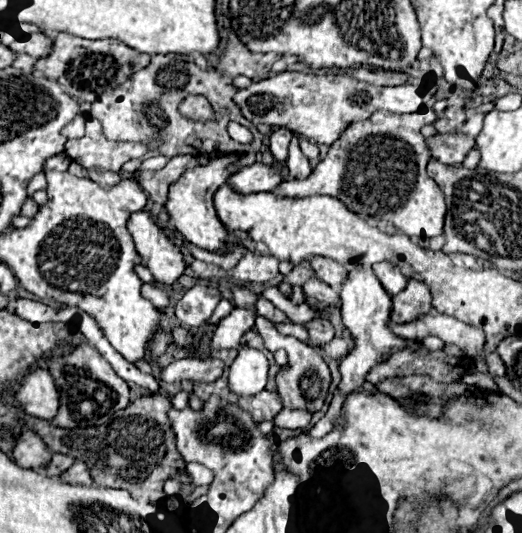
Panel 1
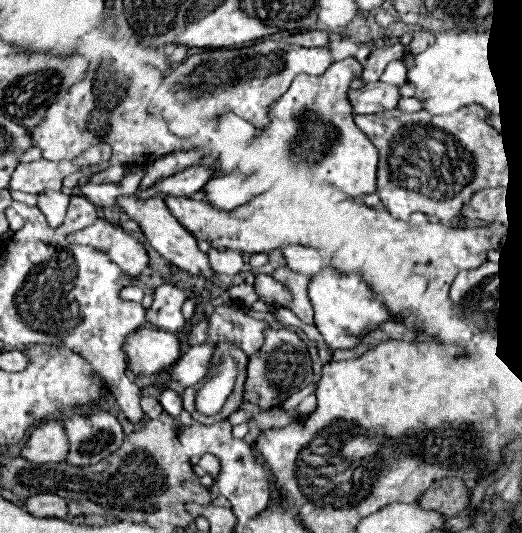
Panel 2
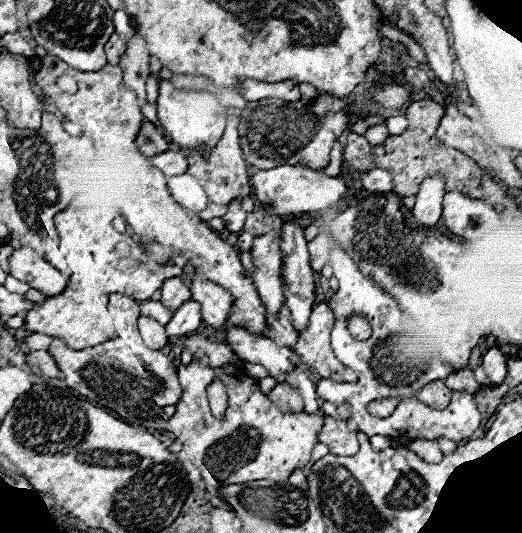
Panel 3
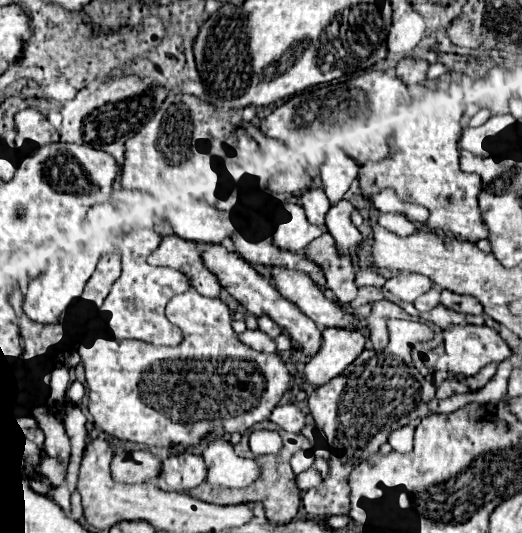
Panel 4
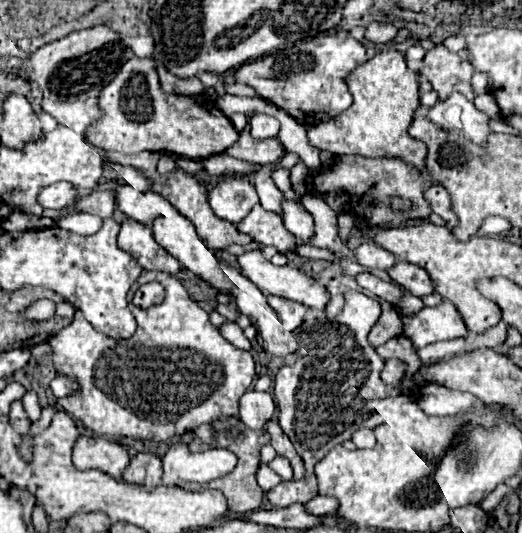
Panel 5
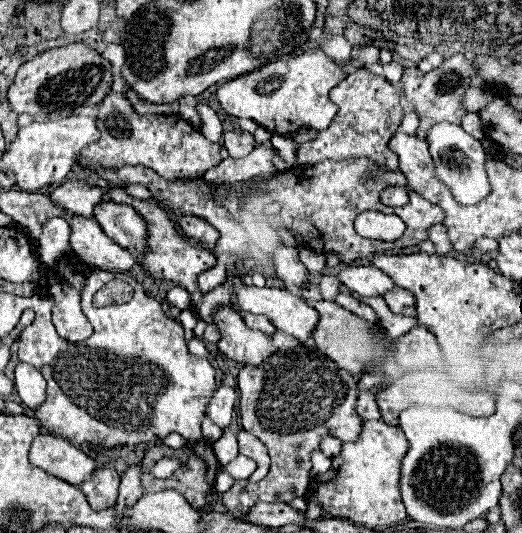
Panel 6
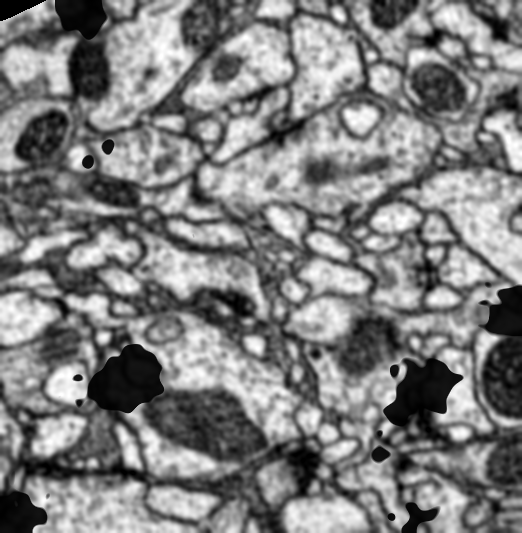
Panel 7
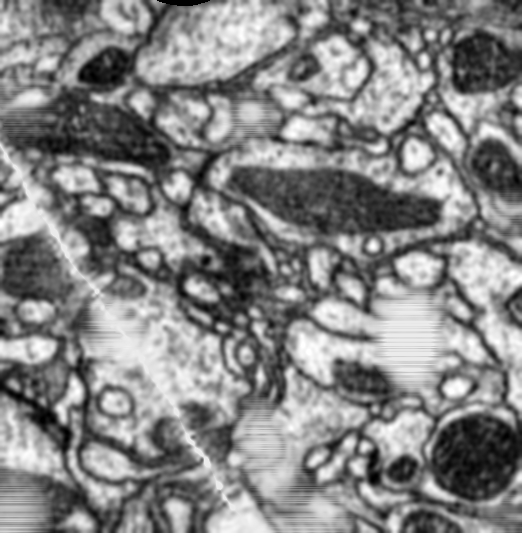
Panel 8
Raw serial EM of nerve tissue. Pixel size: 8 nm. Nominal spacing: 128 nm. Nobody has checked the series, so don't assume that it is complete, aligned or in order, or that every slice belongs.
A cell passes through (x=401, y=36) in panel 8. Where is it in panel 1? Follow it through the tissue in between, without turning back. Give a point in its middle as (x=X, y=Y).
(x=385, y=79)

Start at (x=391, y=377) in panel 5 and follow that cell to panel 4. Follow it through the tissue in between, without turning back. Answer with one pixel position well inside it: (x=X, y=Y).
(x=449, y=388)

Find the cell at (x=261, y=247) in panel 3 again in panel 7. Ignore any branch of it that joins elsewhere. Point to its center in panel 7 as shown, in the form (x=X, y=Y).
(x=324, y=276)

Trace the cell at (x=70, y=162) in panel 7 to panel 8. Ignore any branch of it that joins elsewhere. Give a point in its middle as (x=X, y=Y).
(x=143, y=102)

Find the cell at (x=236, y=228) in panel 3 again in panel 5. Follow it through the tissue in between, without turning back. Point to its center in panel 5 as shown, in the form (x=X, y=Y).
(x=267, y=228)

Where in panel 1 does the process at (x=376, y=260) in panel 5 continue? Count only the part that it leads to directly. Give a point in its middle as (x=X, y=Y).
(x=333, y=273)

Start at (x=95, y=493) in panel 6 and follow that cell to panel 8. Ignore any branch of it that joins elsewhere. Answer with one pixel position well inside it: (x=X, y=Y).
(x=135, y=530)

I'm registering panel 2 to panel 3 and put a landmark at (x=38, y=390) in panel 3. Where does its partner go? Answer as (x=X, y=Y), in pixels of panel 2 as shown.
(x=304, y=13)

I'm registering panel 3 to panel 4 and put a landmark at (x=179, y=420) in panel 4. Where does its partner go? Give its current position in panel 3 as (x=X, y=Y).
(x=438, y=247)

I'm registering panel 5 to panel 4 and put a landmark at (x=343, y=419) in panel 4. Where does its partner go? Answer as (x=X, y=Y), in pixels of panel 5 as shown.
(x=302, y=410)

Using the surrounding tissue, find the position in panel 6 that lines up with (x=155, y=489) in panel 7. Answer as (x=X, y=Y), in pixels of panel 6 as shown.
(x=46, y=442)

